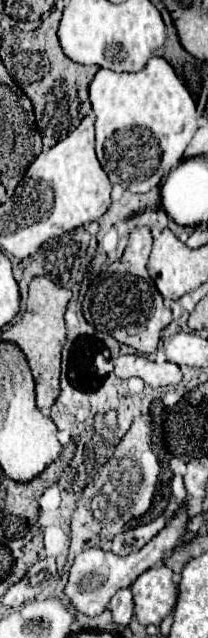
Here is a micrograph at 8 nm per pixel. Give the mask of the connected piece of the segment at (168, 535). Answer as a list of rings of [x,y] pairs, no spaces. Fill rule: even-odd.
[[[181,505],[177,507],[177,511],[169,517],[167,525],[137,553],[133,555],[127,555],[127,557],[119,557],[119,555],[113,555],[109,551],[103,551],[103,549],[87,549],[83,553],[79,553],[75,557],[75,563],[71,565],[69,569],[69,581],[65,585],[65,597],[69,599],[69,603],[75,607],[75,611],[87,615],[87,617],[97,617],[101,615],[111,597],[119,591],[119,589],[127,589],[131,587],[131,583],[147,569],[151,569],[153,565],[161,563],[163,559],[167,559],[169,553],[175,551],[175,547],[183,541],[183,535],[187,533],[187,521],[191,517],[191,511],[189,511],[189,505]]]

